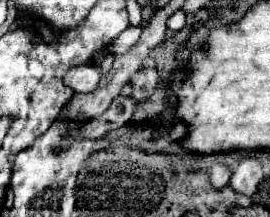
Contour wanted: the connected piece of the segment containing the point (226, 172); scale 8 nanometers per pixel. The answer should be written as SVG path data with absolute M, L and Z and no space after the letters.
M220 162L212 164L212 168L210 168L210 180L212 180L212 184L216 184L216 188L224 188L230 180L230 174L232 174L230 168Z

